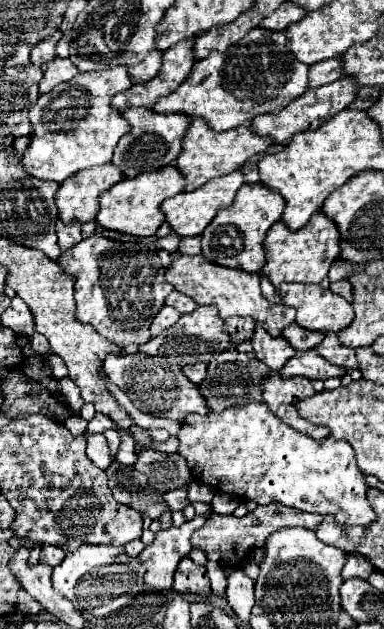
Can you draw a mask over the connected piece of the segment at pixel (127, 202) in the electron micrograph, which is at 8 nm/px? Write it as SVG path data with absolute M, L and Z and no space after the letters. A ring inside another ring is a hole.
M162 167L158 171L142 173L134 179L122 179L118 185L114 185L110 191L102 193L100 197L100 209L98 217L94 219L96 225L102 229L136 235L136 237L152 237L156 229L164 223L160 203L168 197L174 197L184 189L184 177L176 167Z

